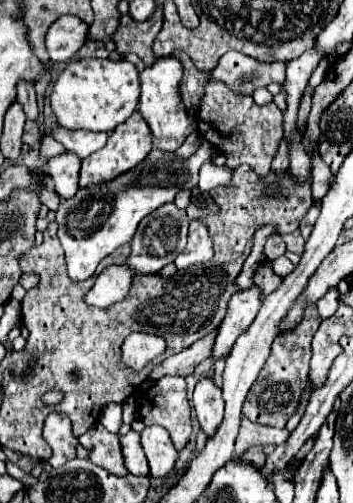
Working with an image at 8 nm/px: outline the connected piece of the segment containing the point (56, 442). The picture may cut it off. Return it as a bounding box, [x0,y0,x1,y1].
[43,412,78,468]

